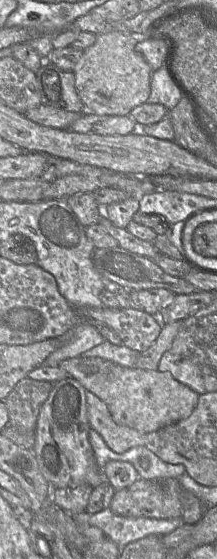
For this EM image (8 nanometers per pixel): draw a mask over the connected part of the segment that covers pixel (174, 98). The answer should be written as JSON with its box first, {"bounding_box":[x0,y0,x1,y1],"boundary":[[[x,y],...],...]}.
{"bounding_box":[147,57,182,111],"boundary":[[[168,57],[163,65],[151,75],[147,103],[161,104],[171,111],[182,97],[181,91],[172,78]]]}

